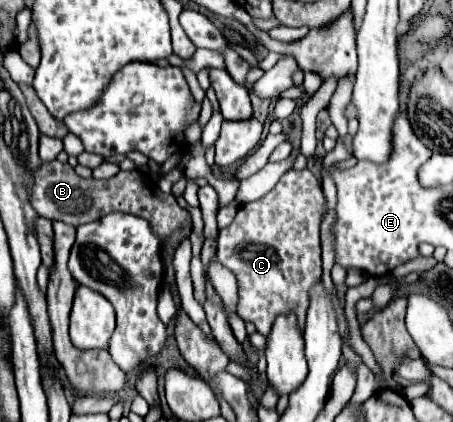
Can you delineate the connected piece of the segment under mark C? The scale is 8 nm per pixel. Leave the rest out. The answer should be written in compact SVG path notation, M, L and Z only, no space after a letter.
M289 170L273 186L271 192L255 202L241 204L235 220L225 230L219 230L217 258L229 268L239 282L239 304L237 314L243 320L255 324L259 334L269 334L279 314L295 314L297 328L305 330L305 314L309 308L309 288L321 278L321 246L319 246L319 224L325 212L325 194L317 178L309 170Z

